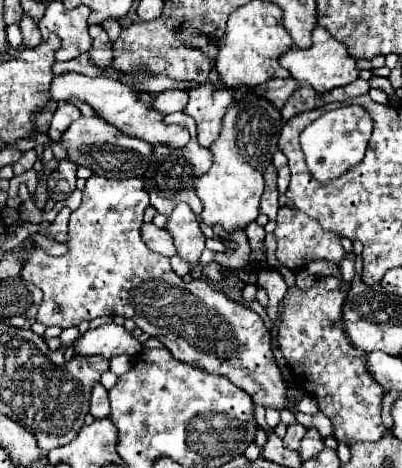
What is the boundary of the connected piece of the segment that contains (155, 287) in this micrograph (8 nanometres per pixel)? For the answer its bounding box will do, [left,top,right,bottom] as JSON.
[22,174,296,410]

